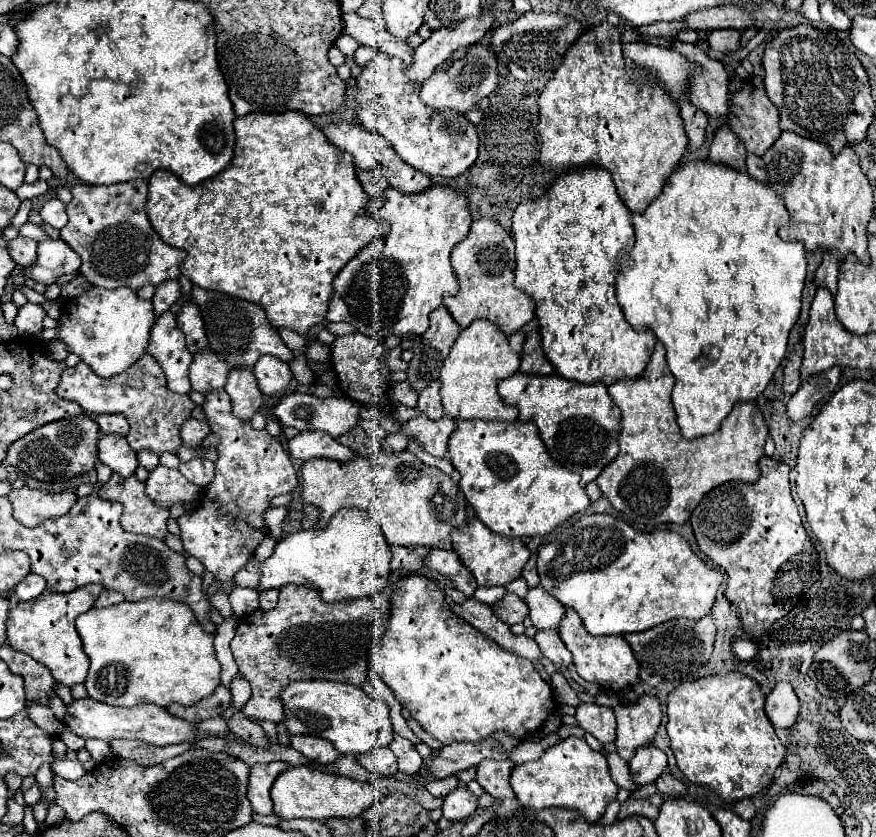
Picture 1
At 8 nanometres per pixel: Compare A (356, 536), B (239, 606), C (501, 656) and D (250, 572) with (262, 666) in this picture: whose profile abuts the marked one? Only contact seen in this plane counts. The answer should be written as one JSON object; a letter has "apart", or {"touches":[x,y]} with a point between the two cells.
{"A":{"touches":[320,594]},"B":{"touches":[249,613]},"C":{"touches":[368,655]},"D":"apart"}

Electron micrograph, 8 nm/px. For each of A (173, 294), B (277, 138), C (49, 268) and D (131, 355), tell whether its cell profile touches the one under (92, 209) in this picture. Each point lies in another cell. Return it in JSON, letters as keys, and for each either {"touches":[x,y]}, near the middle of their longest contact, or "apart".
{"A":{"touches":[164,281]},"B":{"touches":[158,234]},"C":{"touches":[74,251]},"D":{"touches":[114,289]}}

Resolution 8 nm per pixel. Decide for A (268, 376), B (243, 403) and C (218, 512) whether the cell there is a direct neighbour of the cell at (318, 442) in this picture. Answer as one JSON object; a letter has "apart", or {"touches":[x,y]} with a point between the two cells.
{"A":"apart","B":"apart","C":{"touches":[291,457]}}

